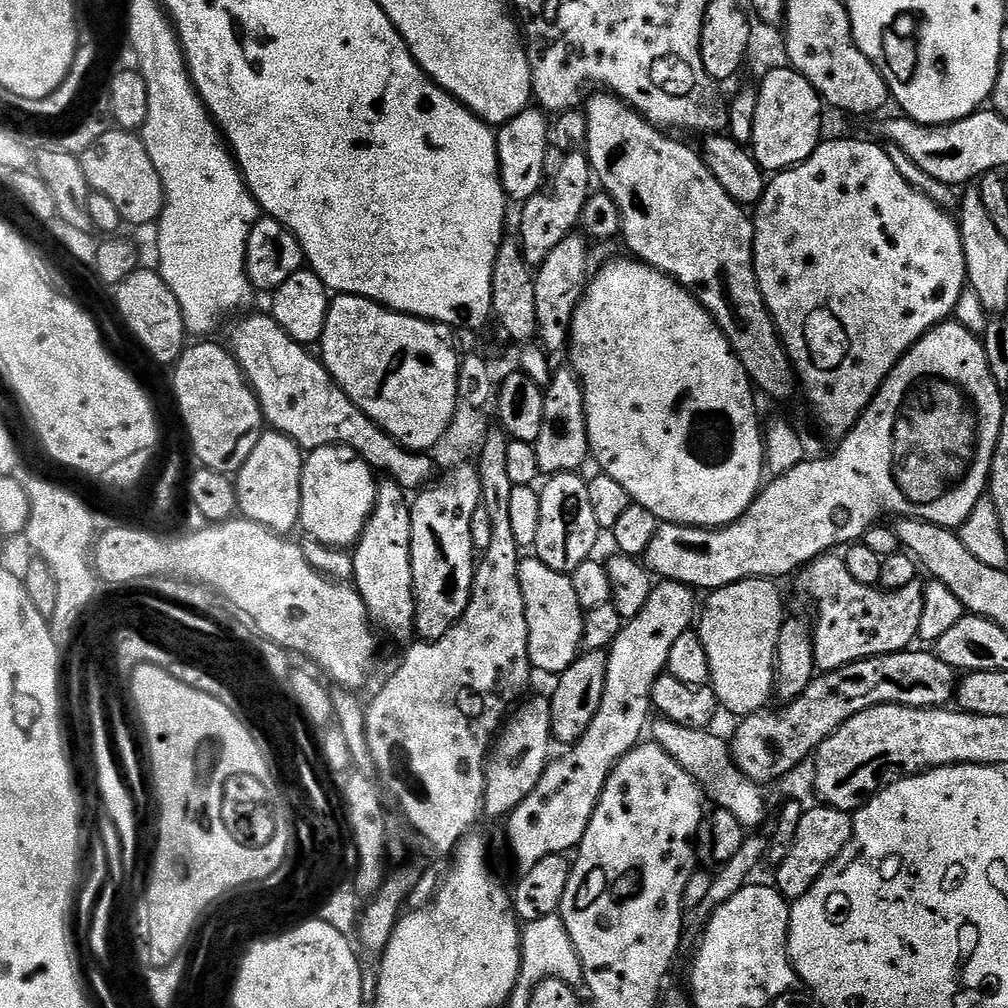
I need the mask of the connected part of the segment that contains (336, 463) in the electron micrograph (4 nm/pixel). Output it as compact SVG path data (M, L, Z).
M328 444L324 448L311 449L304 457L304 465L302 466L302 502L300 503L300 522L299 527L304 528L303 535L310 540L317 540L322 542L326 546L331 548L343 548L345 550L351 549L355 545L356 541L359 540L360 535L364 533L364 527L366 522L372 516L372 508L376 505L376 489L378 487L378 476L377 473L368 465L363 458L356 453L353 448L348 448L345 444Z

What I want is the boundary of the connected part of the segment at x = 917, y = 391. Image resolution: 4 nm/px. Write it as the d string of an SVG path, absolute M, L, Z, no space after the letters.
M955 322L935 324L921 340L906 352L902 359L893 366L892 373L882 382L882 386L876 392L875 398L861 412L858 422L839 441L833 456L825 460L812 460L805 458L801 464L794 466L786 474L775 477L772 484L765 483L756 493L756 500L744 511L733 524L725 528L691 528L685 524L661 523L656 529L654 538L650 538L650 546L646 546L642 557L642 563L653 577L661 581L673 580L676 584L684 584L693 590L715 590L722 586L730 586L734 582L743 580L763 580L765 578L777 578L776 576L788 576L799 573L804 565L811 560L817 560L820 556L836 550L839 544L851 546L859 541L866 530L877 523L879 516L889 512L892 518L907 518L910 520L925 520L936 524L939 528L951 528L959 530L970 518L974 506L982 499L990 488L992 475L992 459L996 453L996 443L1000 437L1002 426L1006 422L1004 416L1005 393L994 382L994 374L990 374L990 362L986 362L986 350L983 339L977 333L966 330L964 326Z

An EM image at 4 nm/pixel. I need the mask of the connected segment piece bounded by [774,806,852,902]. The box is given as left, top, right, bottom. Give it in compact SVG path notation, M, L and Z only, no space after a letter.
M817 806L805 811L804 816L794 825L792 845L776 872L774 887L784 895L784 899L795 902L802 894L806 894L810 886L824 872L825 866L835 860L852 836L852 816L840 808Z

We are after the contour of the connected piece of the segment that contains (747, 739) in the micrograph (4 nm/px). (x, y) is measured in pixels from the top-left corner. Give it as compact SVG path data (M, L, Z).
M905 650L891 652L885 656L871 656L865 660L855 660L854 663L839 668L833 672L817 675L806 686L806 690L798 698L787 701L777 712L761 710L743 717L736 728L736 733L730 736L730 751L736 769L748 780L758 785L767 786L768 783L779 781L788 771L794 770L815 753L822 746L826 738L833 736L854 714L879 704L897 704L907 708L938 708L953 703L958 687L957 669L951 668L946 662L939 660L935 651L916 652Z

